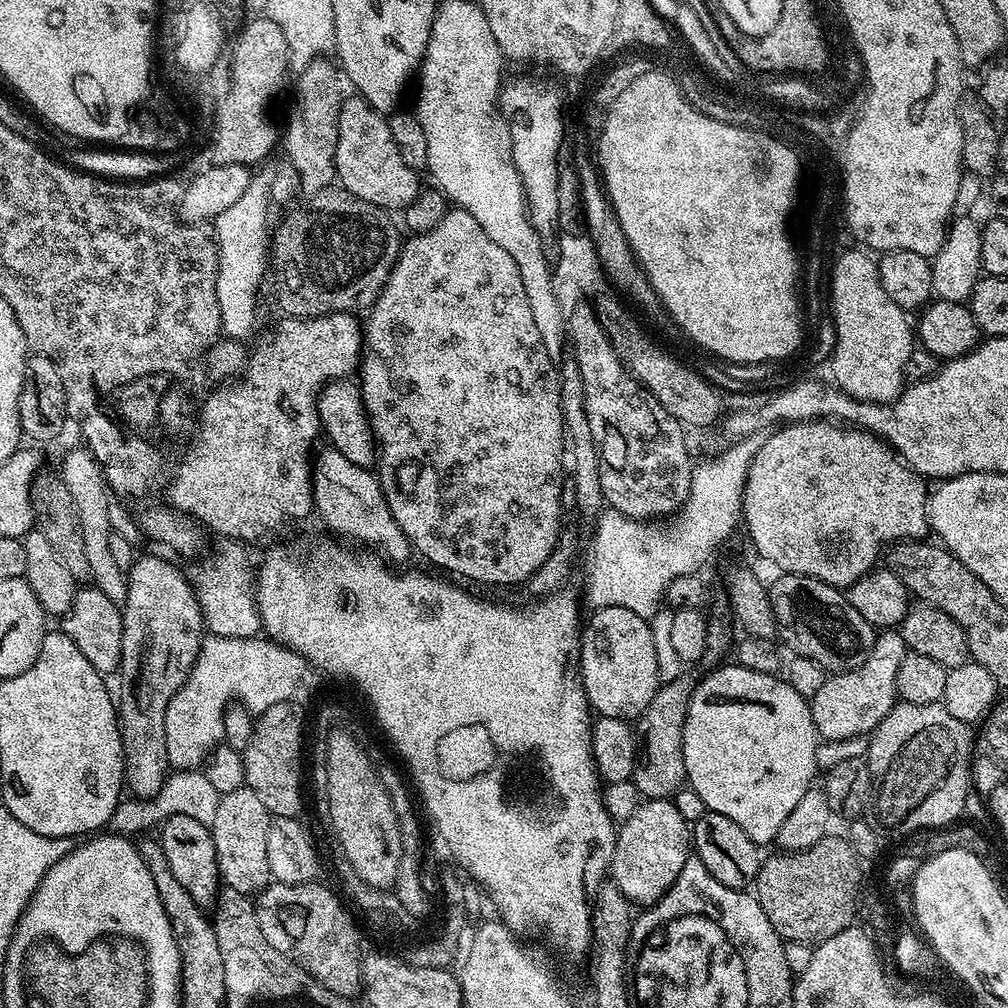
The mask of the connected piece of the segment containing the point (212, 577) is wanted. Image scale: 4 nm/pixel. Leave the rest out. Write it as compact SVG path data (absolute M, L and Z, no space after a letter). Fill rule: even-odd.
M237 541L234 548L236 548L236 559L224 560L221 562L220 568L202 575L198 580L195 579L194 589L205 629L211 635L253 639L259 635L262 628L260 610L255 596L256 576L250 570L247 543Z

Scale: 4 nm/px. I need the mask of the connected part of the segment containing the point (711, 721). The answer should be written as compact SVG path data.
M734 662L721 663L719 666L713 667L711 671L712 673L701 684L697 683L692 689L692 701L684 723L684 775L690 788L692 784L693 790L696 791L697 798L705 804L703 807L707 811L726 814L726 818L730 818L730 822L738 822L738 826L742 830L746 830L746 834L750 834L750 838L757 846L771 845L775 841L778 830L782 830L782 822L786 822L790 810L794 810L794 806L798 806L802 794L806 794L806 790L813 787L815 780L812 779L818 776L816 767L818 737L812 721L809 701L797 690L792 689L787 679L781 678L779 675L758 674L758 670L746 670Z

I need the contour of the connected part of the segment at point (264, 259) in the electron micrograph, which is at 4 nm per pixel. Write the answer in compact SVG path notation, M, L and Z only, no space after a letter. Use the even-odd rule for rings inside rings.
M272 162L261 163L249 177L246 190L229 209L216 216L212 222L213 237L219 254L218 278L215 294L218 296L221 333L233 340L249 339L256 322L258 288L262 269L268 266L268 208L271 209L271 183L278 166Z

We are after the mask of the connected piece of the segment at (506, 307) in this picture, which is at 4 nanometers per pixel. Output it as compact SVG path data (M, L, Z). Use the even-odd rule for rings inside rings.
M453 207L442 218L442 222L434 226L434 230L409 235L403 241L396 265L392 267L380 297L367 316L368 324L366 320L362 328L364 350L358 368L358 383L364 398L364 409L368 412L368 421L378 441L380 489L384 492L394 522L398 522L402 534L406 534L419 555L421 552L430 563L453 572L448 573L453 577L465 576L480 584L523 585L548 561L562 535L560 487L566 479L566 433L560 405L558 364L546 350L542 334L538 334L530 302L526 302L526 286L522 286L522 274L518 274L514 258L510 258L510 254L506 254L506 250L502 250L502 246L498 246L498 242L494 242L486 230L482 230L482 226L478 226L478 218L474 218L474 214L465 208Z

